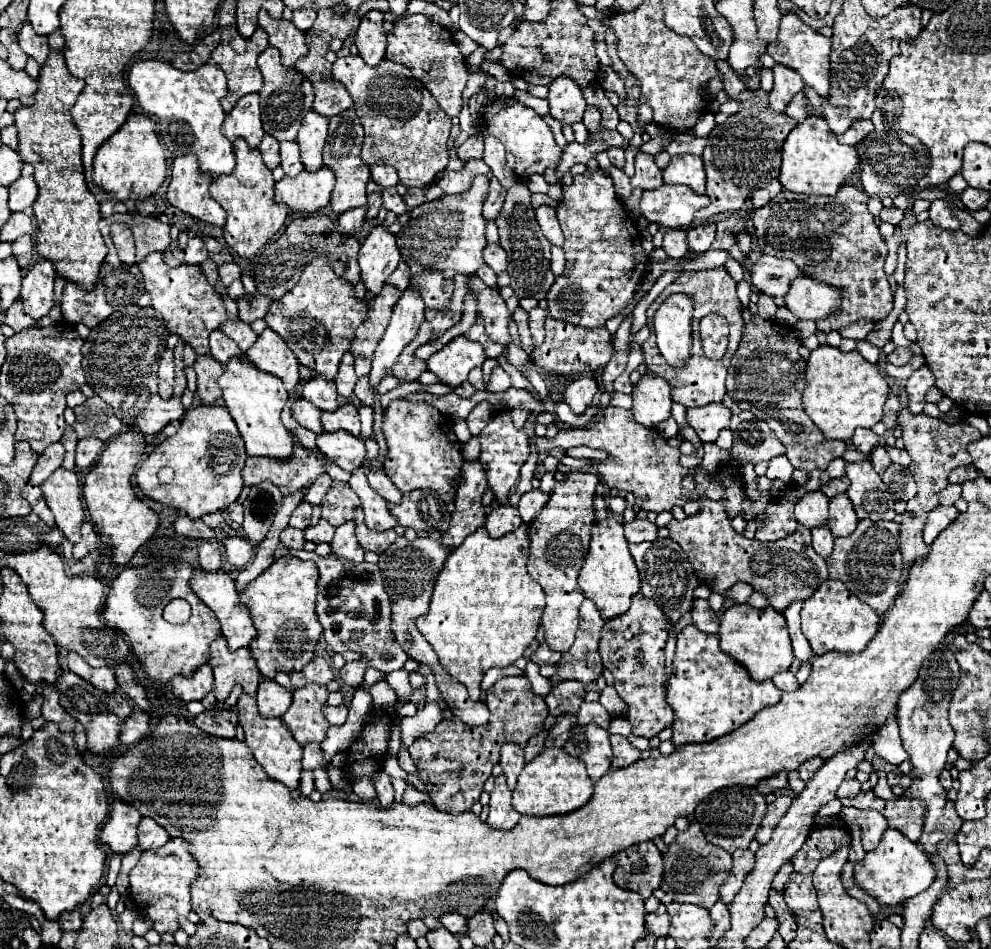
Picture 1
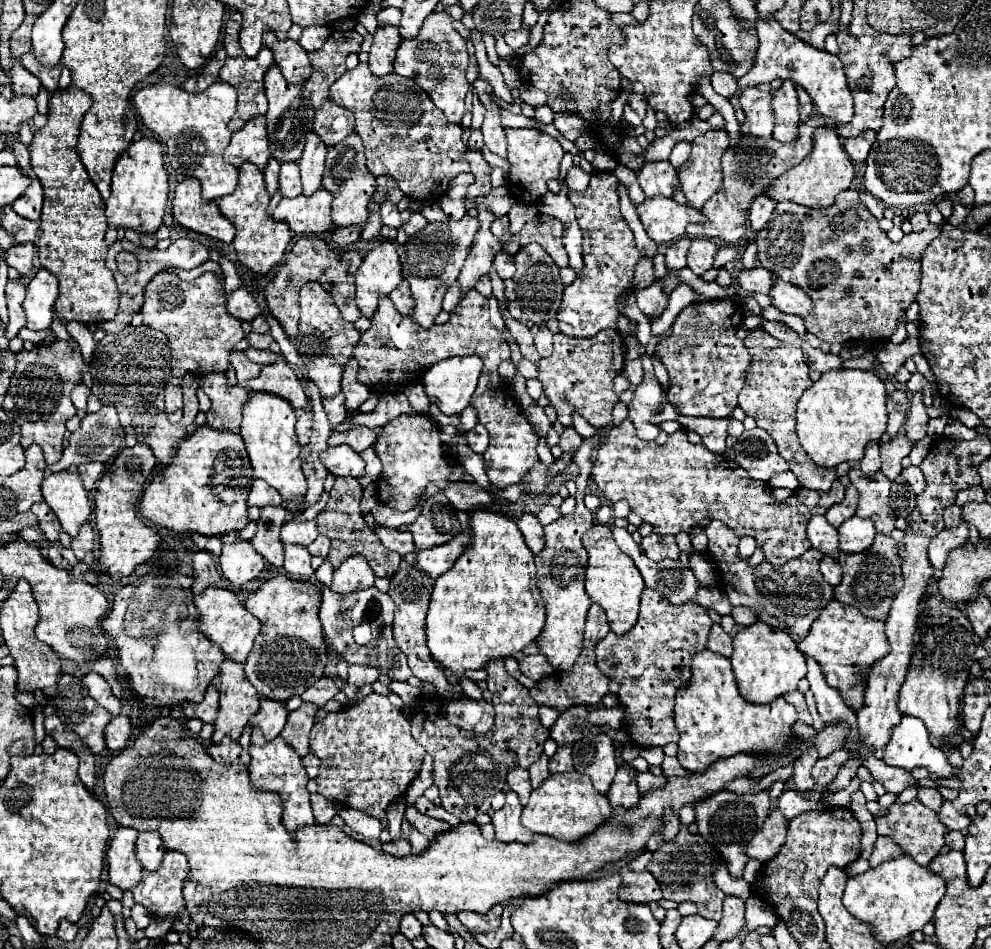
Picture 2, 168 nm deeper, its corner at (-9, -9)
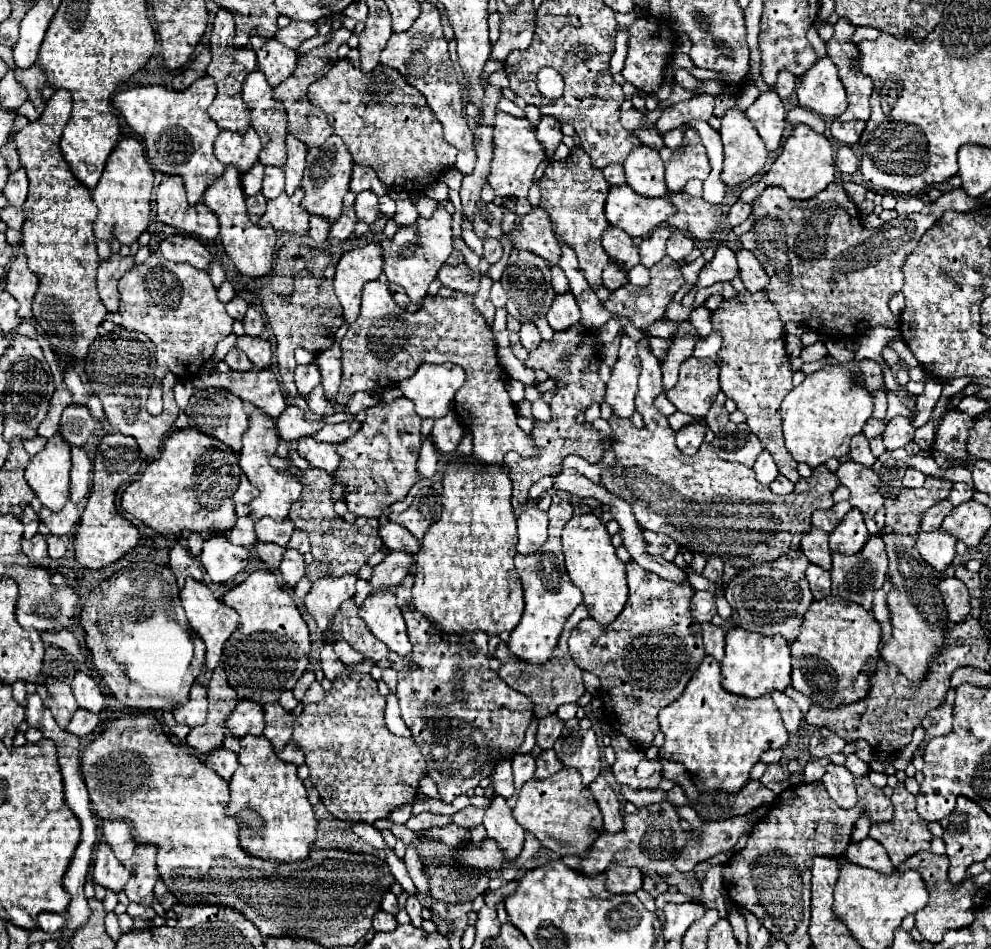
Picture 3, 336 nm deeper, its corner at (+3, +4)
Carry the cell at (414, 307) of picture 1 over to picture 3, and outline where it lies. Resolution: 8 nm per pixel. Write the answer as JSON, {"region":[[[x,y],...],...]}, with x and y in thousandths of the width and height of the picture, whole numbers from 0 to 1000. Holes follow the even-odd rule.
{"region":[[[441,218],[433,231],[423,229],[417,237],[401,241],[399,250],[386,262],[386,286],[393,298],[405,300],[411,313],[417,319],[423,319],[431,311],[433,298],[441,292],[441,283],[445,283],[455,264],[455,227],[447,218]]]}

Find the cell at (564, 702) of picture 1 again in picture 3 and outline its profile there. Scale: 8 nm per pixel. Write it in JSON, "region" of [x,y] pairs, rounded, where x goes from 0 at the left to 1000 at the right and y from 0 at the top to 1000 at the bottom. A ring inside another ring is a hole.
{"region":[[[554,753],[554,756],[546,758],[544,766],[542,766],[542,785],[548,791],[558,789],[558,783],[566,774],[566,768],[568,768],[568,760],[562,753]]]}

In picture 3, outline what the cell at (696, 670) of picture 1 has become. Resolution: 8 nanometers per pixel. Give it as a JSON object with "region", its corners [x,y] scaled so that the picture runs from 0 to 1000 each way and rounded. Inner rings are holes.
{"region":[[[715,690],[699,709],[691,730],[673,747],[667,747],[665,766],[671,774],[665,798],[689,804],[701,819],[705,836],[744,836],[754,825],[756,812],[768,793],[788,789],[796,779],[778,732],[752,737],[734,730],[726,720],[726,699]]]}

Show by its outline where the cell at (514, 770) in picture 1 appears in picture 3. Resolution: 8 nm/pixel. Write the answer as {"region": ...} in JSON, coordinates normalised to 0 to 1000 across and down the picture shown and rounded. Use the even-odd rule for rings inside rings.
{"region":[[[506,800],[502,804],[495,827],[499,831],[499,838],[506,838],[510,842],[514,842],[518,838],[520,829],[518,829],[518,815],[516,815],[516,802],[514,800]]]}

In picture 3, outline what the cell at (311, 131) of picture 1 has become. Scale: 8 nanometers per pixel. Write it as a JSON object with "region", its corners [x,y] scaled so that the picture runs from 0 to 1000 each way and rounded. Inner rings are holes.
{"region":[[[290,142],[288,153],[290,153],[290,172],[286,174],[286,180],[288,180],[288,203],[296,205],[296,201],[302,197],[304,187],[306,187],[310,155],[302,146],[298,146],[296,142]]]}

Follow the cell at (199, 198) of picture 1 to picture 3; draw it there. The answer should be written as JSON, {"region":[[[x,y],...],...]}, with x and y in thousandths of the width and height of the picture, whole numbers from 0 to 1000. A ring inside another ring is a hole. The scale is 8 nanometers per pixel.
{"region":[[[169,187],[156,203],[158,231],[171,239],[177,239],[185,248],[197,248],[205,252],[217,252],[221,248],[219,229],[205,216],[193,218],[187,210],[187,195],[183,187]]]}

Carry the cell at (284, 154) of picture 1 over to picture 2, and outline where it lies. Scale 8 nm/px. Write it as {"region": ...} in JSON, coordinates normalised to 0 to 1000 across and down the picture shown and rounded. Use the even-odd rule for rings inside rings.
{"region":[[[300,171],[284,173],[282,198],[284,198],[286,207],[290,207],[290,209],[296,209],[296,207],[304,204],[304,190],[302,190],[302,175],[300,175]]]}

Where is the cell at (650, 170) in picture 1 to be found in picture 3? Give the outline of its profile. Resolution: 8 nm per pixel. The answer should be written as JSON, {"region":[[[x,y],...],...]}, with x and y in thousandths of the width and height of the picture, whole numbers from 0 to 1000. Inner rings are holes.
{"region":[[[645,153],[629,172],[635,197],[649,208],[671,208],[671,176],[663,159]]]}

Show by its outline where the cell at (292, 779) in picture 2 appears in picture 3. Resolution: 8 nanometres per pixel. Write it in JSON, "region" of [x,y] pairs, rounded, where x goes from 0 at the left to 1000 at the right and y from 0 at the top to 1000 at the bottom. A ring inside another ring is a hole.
{"region":[[[243,777],[241,808],[231,823],[231,831],[231,861],[241,861],[245,852],[253,852],[265,863],[265,869],[261,874],[241,867],[241,890],[251,901],[275,909],[296,909],[312,903],[312,897],[316,895],[316,888],[320,884],[320,865],[316,850],[310,842],[310,831],[300,819],[300,808],[280,800],[275,785],[267,777]]]}

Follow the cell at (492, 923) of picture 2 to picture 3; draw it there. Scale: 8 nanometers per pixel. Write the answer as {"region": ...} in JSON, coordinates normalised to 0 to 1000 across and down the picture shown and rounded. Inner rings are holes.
{"region":[[[384,863],[378,867],[382,876],[393,874],[401,884],[405,884],[409,888],[409,893],[421,893],[421,901],[427,909],[429,920],[433,920],[433,943],[449,949],[449,952],[467,952],[467,949],[476,949],[485,941],[489,941],[493,936],[493,922],[485,921],[470,921],[464,920],[462,917],[461,893],[451,893],[447,888],[437,886],[433,880],[421,878],[411,874],[409,869],[399,869],[393,863]],[[471,930],[471,933],[469,933]]]}

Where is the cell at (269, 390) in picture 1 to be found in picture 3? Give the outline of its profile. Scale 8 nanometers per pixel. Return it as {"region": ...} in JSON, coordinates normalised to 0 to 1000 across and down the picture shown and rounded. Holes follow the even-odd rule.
{"region":[[[257,431],[255,437],[251,439],[251,446],[253,446],[253,450],[245,458],[245,473],[243,473],[243,482],[241,482],[241,490],[247,496],[249,505],[261,515],[261,522],[251,532],[251,545],[255,549],[261,549],[263,545],[273,545],[277,549],[286,549],[290,545],[294,532],[304,522],[304,509],[300,509],[298,503],[282,498],[271,490],[271,479],[277,477],[277,471],[282,467],[282,458],[280,458],[280,452],[275,450],[275,442],[269,439],[267,435],[263,435],[261,431]]]}

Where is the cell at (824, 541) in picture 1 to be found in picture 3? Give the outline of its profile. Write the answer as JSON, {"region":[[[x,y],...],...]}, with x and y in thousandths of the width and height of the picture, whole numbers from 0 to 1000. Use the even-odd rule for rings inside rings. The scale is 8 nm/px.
{"region":[[[816,595],[814,597],[814,612],[816,612],[816,621],[818,621],[822,633],[826,633],[828,629],[837,629],[839,627],[837,602],[826,600],[824,595]]]}

